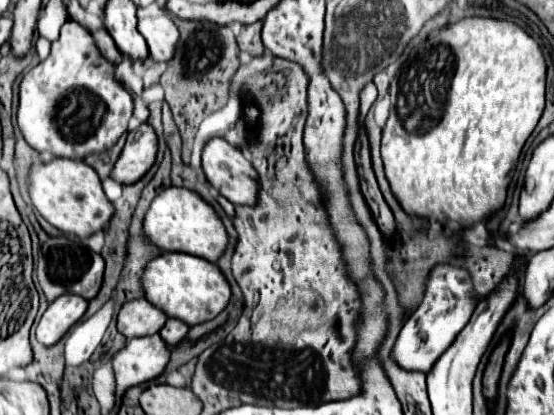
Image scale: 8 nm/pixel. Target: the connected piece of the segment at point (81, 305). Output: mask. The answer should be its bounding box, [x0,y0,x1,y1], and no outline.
[37,294,87,346]

